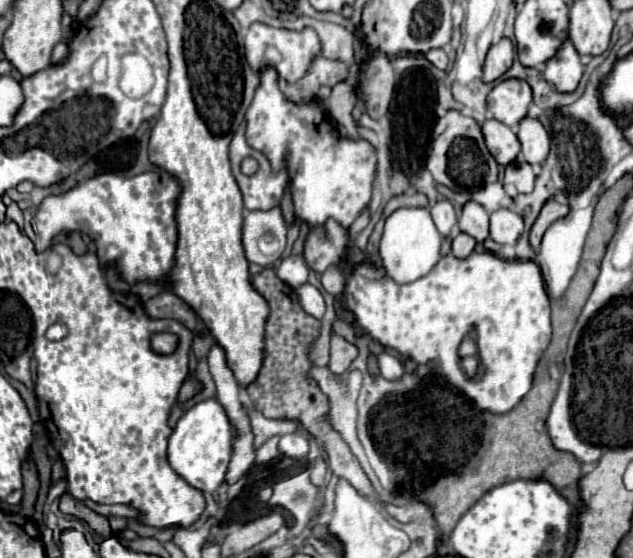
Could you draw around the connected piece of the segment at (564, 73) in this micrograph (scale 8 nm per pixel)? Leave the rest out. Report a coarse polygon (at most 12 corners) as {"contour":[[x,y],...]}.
{"contour":[[570,40],[546,62],[544,80],[572,92],[584,72]]}

